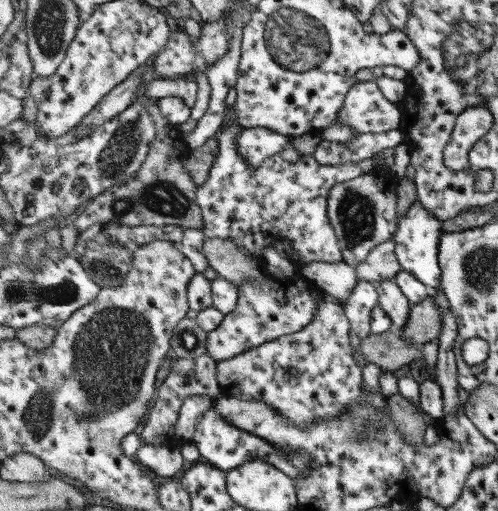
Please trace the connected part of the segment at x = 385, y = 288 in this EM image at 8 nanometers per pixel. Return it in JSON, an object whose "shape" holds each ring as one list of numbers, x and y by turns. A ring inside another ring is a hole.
{"shape":[[387,278,384,281,373,283,379,291,379,306,389,313,394,328,404,331,408,323,412,305,410,300,397,284,396,278]]}

